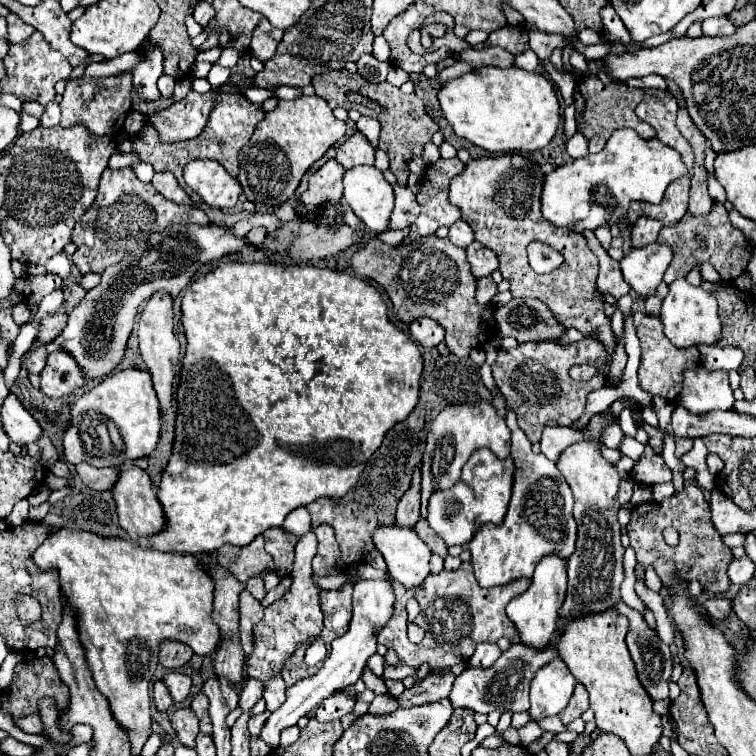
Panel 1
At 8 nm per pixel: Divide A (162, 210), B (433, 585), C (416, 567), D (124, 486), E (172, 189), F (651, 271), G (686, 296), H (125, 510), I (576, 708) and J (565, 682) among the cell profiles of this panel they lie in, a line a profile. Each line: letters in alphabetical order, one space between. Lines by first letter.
A
B
C
D H
E
F
G
I
J

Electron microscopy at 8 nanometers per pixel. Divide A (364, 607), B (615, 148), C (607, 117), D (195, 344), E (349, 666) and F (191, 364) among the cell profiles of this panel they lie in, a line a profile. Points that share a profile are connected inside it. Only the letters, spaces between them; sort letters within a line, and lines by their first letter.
A E
B
C
D F

